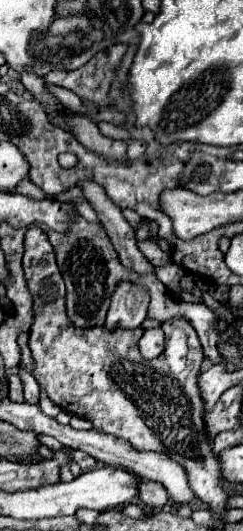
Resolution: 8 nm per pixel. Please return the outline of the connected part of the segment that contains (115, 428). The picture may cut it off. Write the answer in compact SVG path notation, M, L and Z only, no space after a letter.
M31 226L25 238L23 272L27 288L33 296L35 320L29 332L29 348L33 354L31 374L35 376L39 388L43 388L51 402L55 402L63 412L91 420L95 430L129 440L131 446L135 446L137 450L161 452L179 462L187 472L193 494L205 500L211 512L225 512L227 494L219 482L219 462L211 450L211 442L203 438L203 400L199 398L199 374L205 356L191 322L187 322L187 318L171 318L169 322L165 322L165 352L155 360L145 360L137 348L137 342L145 332L141 326L131 330L73 326L73 322L67 318L65 284L55 264L55 252L43 230L37 226Z

